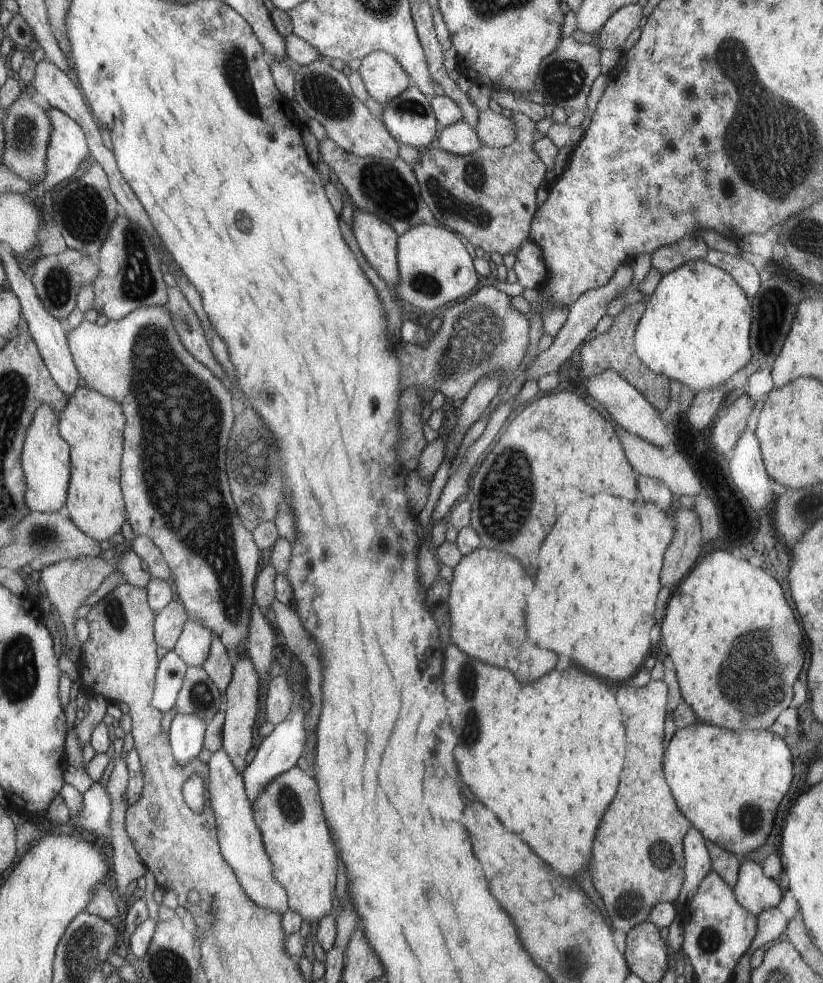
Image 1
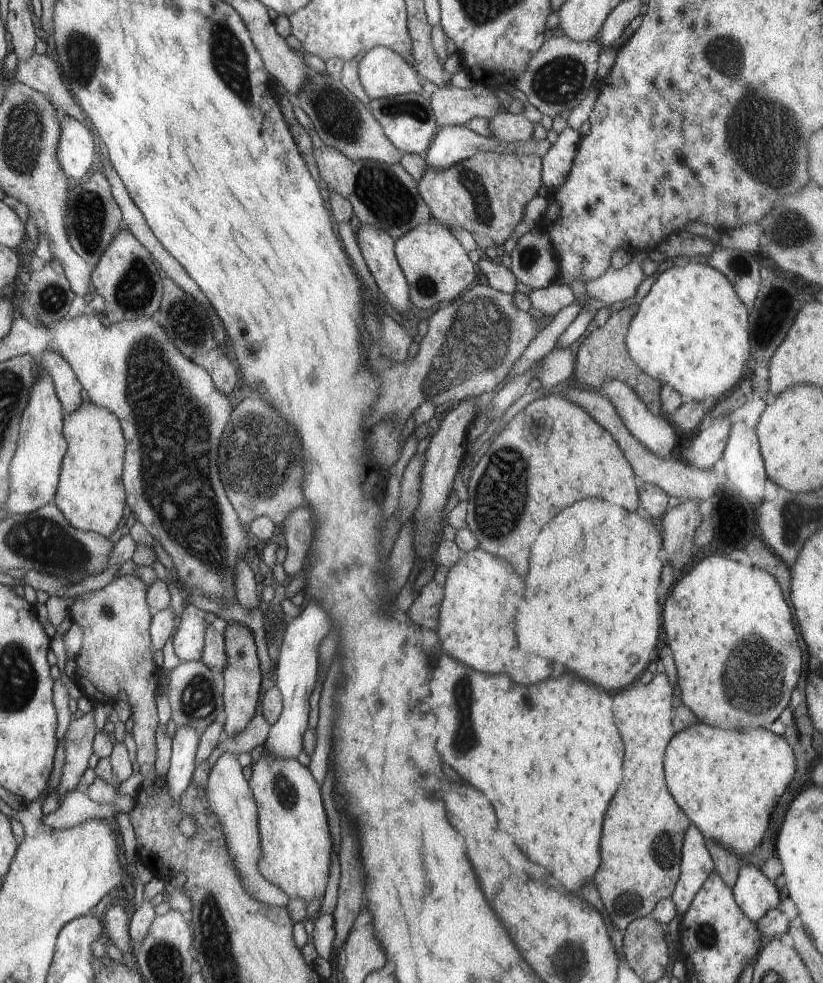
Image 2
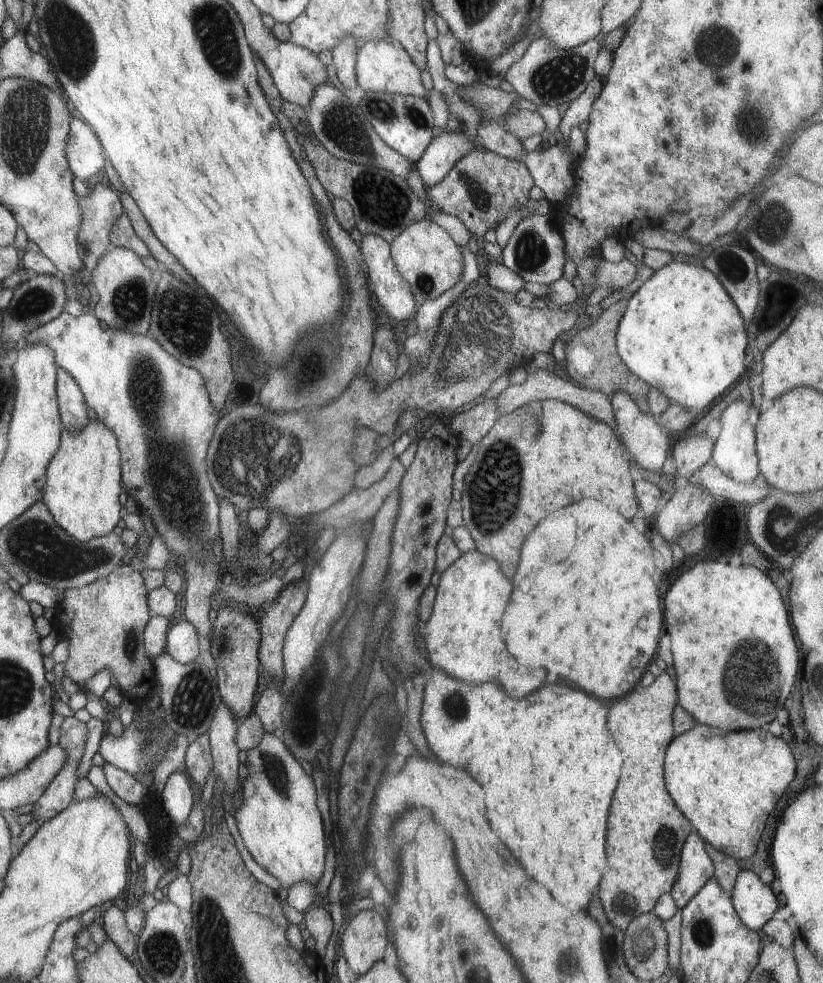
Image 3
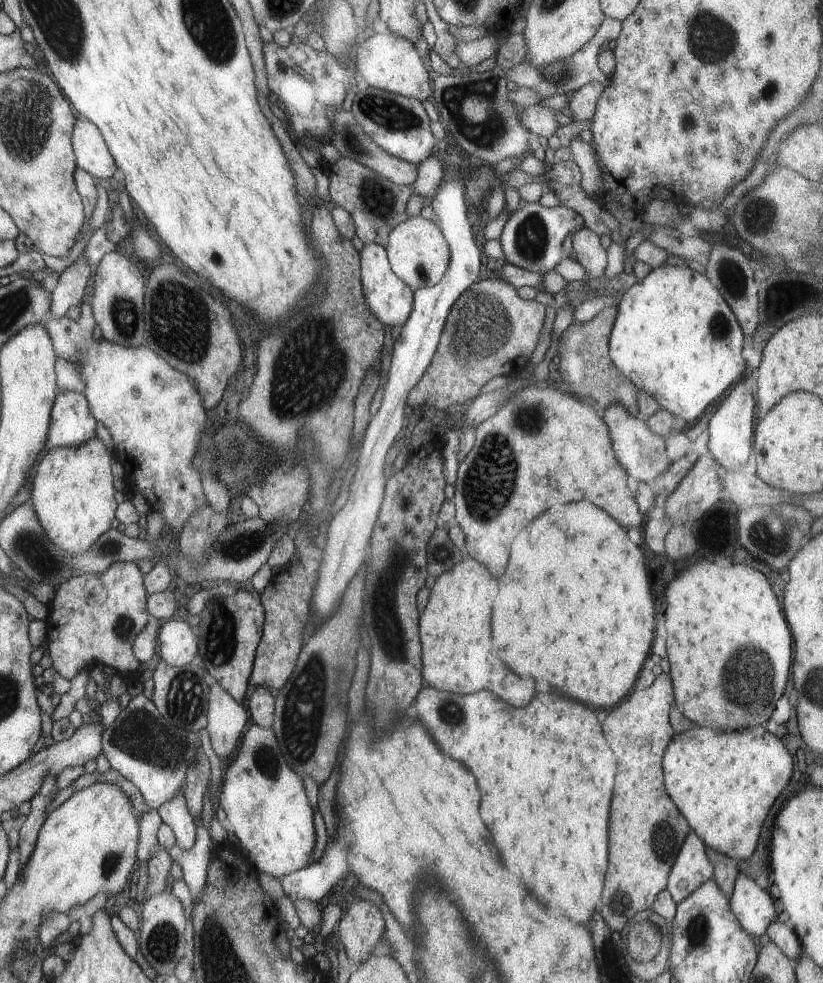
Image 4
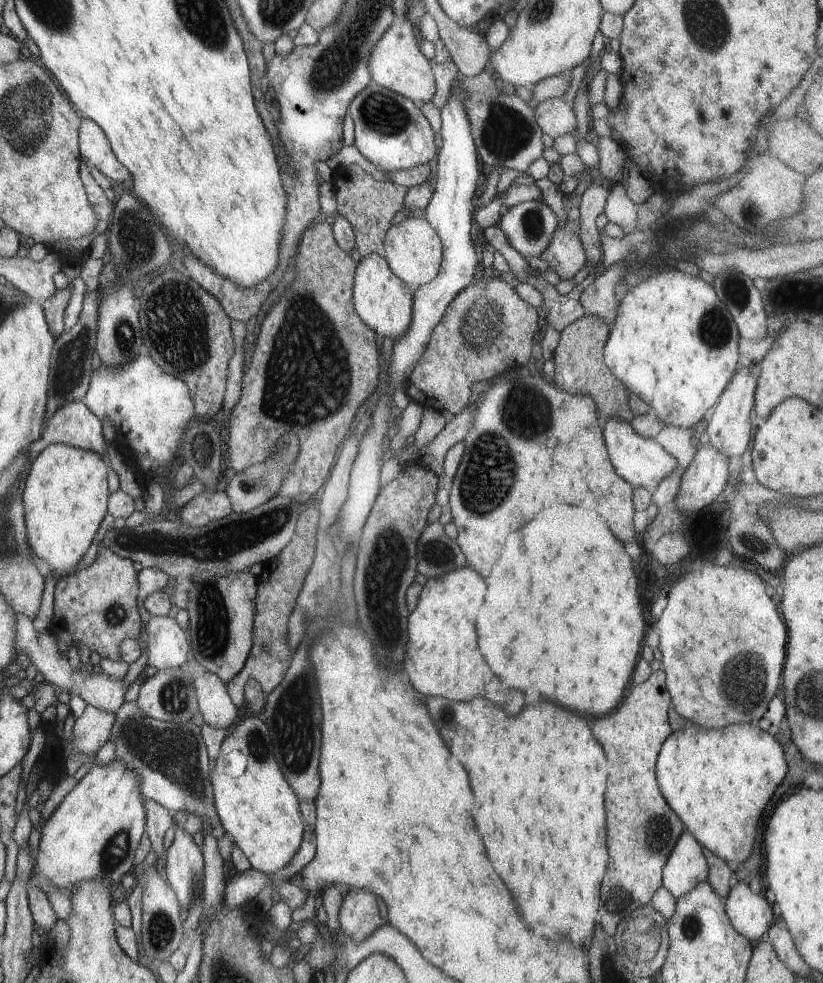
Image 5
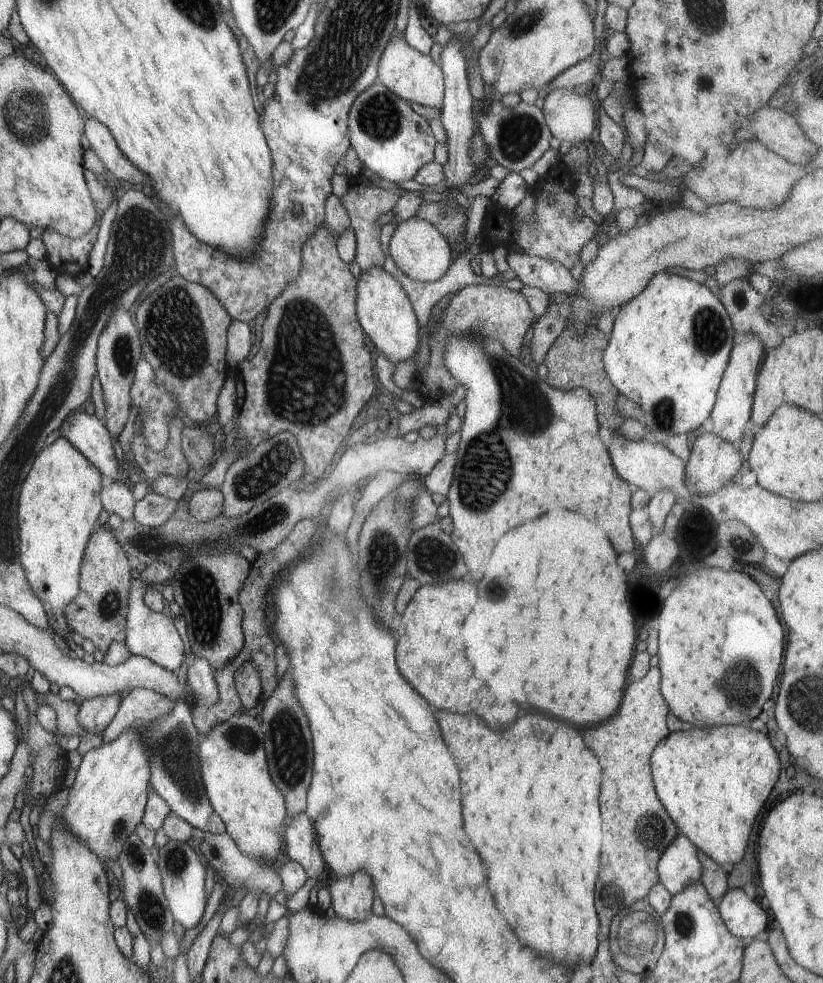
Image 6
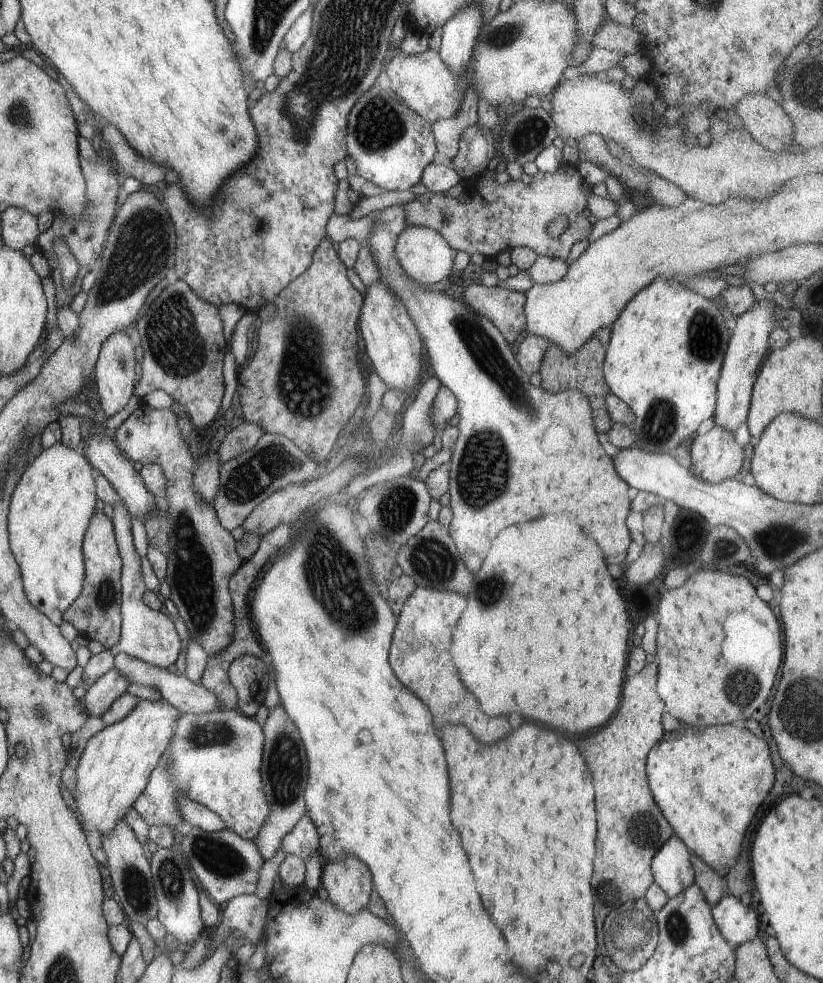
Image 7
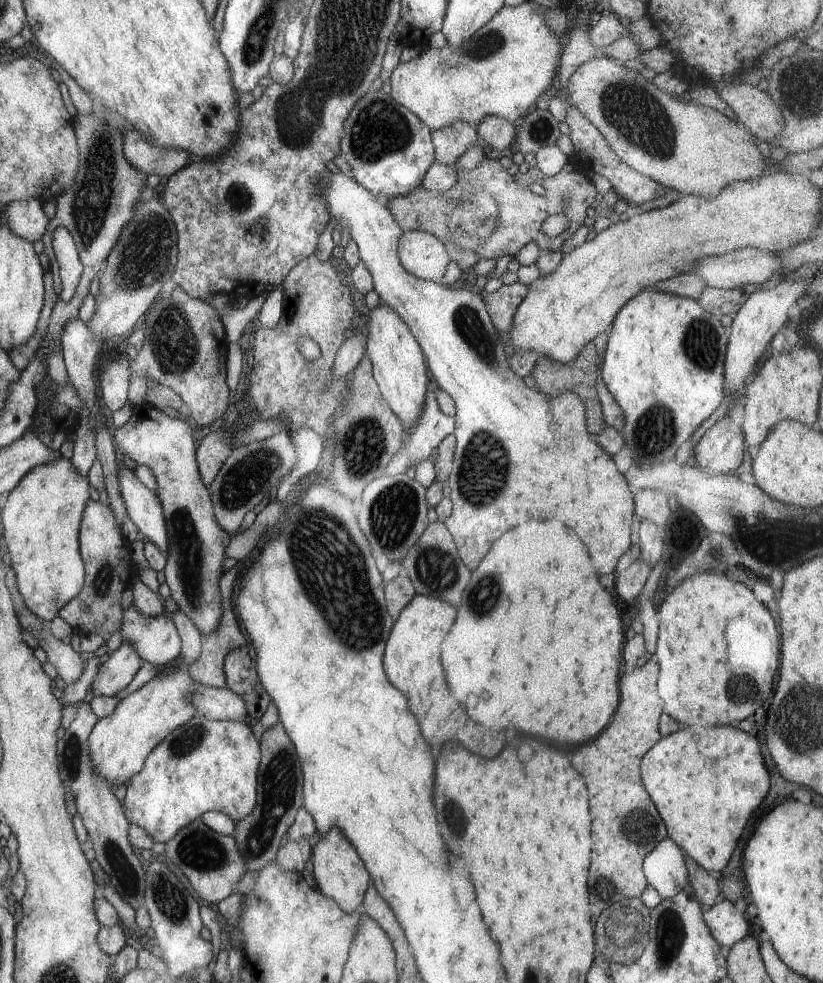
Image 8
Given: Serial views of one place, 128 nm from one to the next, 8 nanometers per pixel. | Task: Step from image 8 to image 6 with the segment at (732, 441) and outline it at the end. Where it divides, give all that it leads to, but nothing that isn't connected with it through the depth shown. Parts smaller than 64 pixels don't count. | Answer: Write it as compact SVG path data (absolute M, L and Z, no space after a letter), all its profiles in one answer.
M711 432L703 433L691 444L690 455L684 465L684 485L692 494L713 493L719 487L737 480L739 466L741 466L741 460L736 444L725 442Z

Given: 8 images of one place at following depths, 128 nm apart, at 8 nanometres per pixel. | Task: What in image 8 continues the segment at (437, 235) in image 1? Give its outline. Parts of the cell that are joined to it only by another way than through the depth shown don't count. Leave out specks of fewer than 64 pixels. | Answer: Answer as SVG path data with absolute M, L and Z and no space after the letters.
M402 231L396 254L409 274L435 282L439 282L449 261L443 243L425 231Z

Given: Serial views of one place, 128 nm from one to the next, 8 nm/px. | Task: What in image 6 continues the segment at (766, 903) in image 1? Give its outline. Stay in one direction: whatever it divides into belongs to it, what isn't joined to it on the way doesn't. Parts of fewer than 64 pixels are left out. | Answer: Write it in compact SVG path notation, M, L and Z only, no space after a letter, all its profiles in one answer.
M741 888L727 889L716 905L721 920L725 923L727 930L738 939L754 938L767 926L767 914L763 906L755 901L755 898L748 898Z

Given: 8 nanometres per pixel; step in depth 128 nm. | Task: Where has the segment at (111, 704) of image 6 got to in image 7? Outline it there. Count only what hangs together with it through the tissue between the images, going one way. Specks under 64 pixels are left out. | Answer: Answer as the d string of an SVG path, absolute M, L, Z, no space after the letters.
M115 668L103 673L91 686L86 688L83 696L86 714L100 718L111 703L126 692L125 688L129 684Z

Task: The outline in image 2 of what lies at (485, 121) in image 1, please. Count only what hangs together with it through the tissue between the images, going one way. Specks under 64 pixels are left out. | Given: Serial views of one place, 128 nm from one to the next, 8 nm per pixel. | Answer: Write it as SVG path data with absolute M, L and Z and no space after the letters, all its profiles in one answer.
M499 111L487 120L489 137L497 139L501 143L527 140L531 138L534 119L529 117L527 113L514 115L508 111Z

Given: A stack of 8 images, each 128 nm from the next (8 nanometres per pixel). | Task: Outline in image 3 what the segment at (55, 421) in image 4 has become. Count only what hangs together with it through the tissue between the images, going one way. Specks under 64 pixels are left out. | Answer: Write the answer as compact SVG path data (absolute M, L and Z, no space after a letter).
M61 368L57 370L56 396L62 430L66 430L69 434L83 430L90 421L83 394L73 378Z

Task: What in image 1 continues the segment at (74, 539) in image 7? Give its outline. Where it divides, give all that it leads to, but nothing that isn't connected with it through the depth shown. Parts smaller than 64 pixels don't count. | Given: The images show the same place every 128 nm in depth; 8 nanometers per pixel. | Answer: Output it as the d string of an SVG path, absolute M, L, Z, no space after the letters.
M77 387L66 401L58 417L58 433L70 450L70 479L63 512L85 535L93 540L109 540L120 532L126 520L126 510L120 489L120 458L122 453L123 427L125 422L120 404L89 387Z

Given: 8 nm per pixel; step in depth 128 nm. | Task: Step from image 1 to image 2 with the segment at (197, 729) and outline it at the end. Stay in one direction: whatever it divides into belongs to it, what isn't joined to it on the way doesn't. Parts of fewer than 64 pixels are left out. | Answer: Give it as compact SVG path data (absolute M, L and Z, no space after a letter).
M177 727L174 731L169 768L165 774L172 799L178 799L191 782L198 738L198 732L191 727Z

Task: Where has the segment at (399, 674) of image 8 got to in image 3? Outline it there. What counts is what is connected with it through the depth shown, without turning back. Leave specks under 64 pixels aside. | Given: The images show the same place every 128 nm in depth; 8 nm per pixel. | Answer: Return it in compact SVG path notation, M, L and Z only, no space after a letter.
M475 549L461 553L440 574L429 618L421 625L431 667L441 669L451 678L471 684L497 682L511 698L525 696L541 686L545 670L525 670L503 648L503 666L499 662L499 618L507 606L511 582L501 574L499 564Z

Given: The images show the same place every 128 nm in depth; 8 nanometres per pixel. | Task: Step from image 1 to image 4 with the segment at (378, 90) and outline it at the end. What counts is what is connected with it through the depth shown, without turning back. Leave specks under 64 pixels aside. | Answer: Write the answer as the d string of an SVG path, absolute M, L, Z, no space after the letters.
M392 32L373 33L367 40L357 43L354 50L354 68L361 85L375 87L410 99L424 101L432 93L429 71L423 67L419 54L407 39Z

